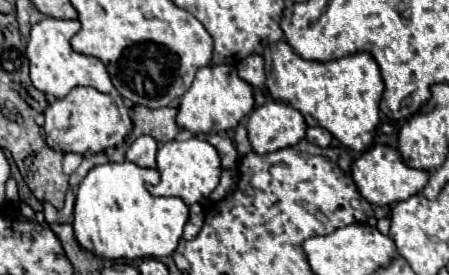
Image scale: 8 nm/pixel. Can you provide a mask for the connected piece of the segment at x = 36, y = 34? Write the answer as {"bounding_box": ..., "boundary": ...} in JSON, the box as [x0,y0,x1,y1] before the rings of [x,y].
{"bounding_box":[25,17,113,99],"boundary":[[[45,17],[31,29],[25,55],[29,59],[29,77],[35,89],[43,91],[45,95],[53,95],[57,99],[65,97],[73,87],[81,87],[81,85],[95,87],[101,93],[113,91],[105,65],[97,57],[81,55],[71,49],[69,41],[79,29],[81,29],[79,21],[63,21],[63,19],[53,19],[53,17]]]}

